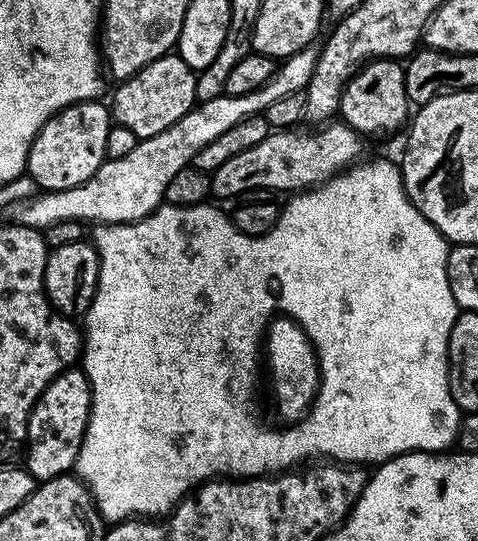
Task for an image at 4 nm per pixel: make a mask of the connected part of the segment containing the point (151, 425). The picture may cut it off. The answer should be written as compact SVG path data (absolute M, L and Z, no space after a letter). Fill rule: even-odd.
M384 158L364 161L357 161L343 174L335 174L311 190L293 193L289 197L292 199L283 203L274 228L262 236L246 236L227 213L223 214L218 207L209 204L162 204L154 213L137 222L110 222L93 229L96 231L90 234L90 241L100 257L98 288L82 319L82 369L92 386L92 411L74 470L91 492L105 523L115 524L139 517L156 520L167 516L197 486L221 476L262 478L291 471L309 460L379 464L400 454L444 452L451 447L448 446L451 442L453 445L459 439L462 411L458 404L454 404L448 387L448 337L458 313L448 279L450 243L408 198L404 178L395 161L387 162ZM277 315L293 318L303 328L320 362L320 388L316 391L316 399L305 417L280 428L284 430L260 426L260 414L256 411L256 373L262 370L262 339L269 321Z

